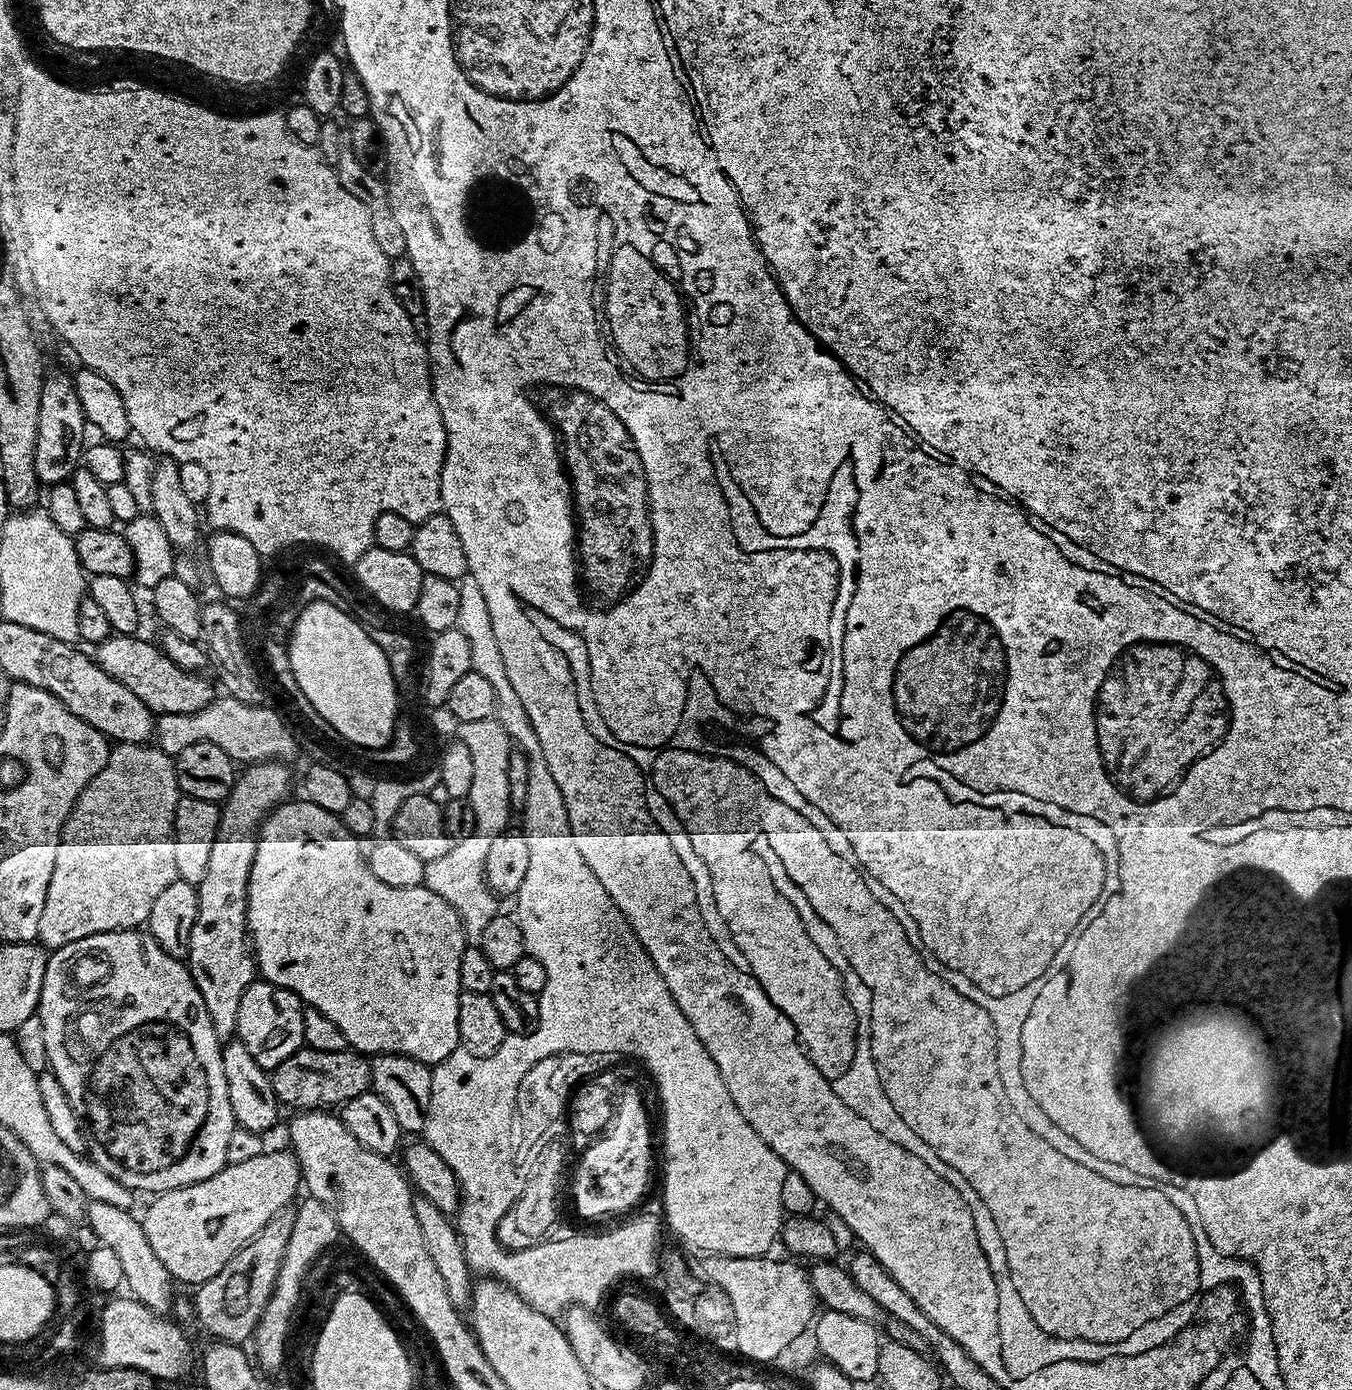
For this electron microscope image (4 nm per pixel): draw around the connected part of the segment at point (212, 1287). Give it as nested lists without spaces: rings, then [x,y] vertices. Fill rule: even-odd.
[[[285,1210],[280,1215],[275,1216],[240,1251],[232,1255],[230,1262],[226,1262],[226,1266],[222,1266],[222,1270],[218,1270],[218,1274],[214,1274],[214,1278],[210,1278],[205,1284],[199,1285],[195,1289],[194,1307],[196,1320],[212,1335],[211,1339],[213,1341],[224,1340],[227,1344],[243,1345],[245,1343],[244,1339],[247,1336],[249,1339],[255,1333],[256,1323],[262,1318],[262,1314],[266,1310],[266,1302],[272,1297],[272,1291],[276,1285],[280,1270],[280,1263],[286,1254],[286,1244],[290,1242],[290,1230],[294,1230],[294,1215],[291,1211]]]

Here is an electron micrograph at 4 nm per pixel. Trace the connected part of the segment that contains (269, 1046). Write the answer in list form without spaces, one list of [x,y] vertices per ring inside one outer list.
[[[257,978],[242,994],[242,1003],[238,1006],[238,1026],[236,1036],[244,1043],[246,1050],[266,1070],[271,1070],[286,1062],[304,1044],[302,1018],[305,1005],[300,997],[282,986],[272,984],[269,980]]]

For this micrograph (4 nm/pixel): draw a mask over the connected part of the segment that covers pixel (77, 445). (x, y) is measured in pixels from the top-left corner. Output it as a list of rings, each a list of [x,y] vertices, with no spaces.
[[[56,372],[45,375],[42,386],[42,406],[38,410],[38,434],[34,442],[34,470],[38,474],[41,485],[51,486],[71,481],[76,469],[81,467],[86,439],[84,440],[86,421],[82,414],[82,405],[78,403],[78,390],[74,388],[72,376]]]

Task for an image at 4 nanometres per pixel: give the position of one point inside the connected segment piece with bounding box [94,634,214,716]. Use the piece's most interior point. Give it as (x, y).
(167, 688)

